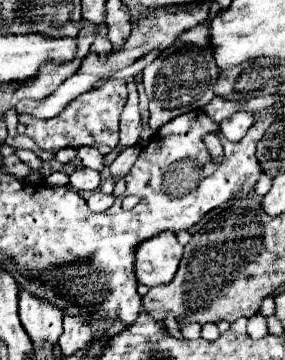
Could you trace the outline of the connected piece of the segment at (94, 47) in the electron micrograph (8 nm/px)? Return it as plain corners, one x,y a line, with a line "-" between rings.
97,36
90,47
90,52
95,52
99,56
105,56
112,50
112,44
106,37

